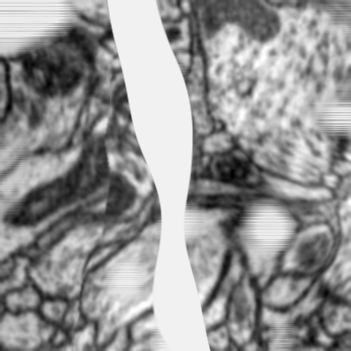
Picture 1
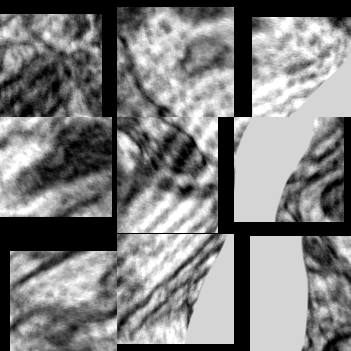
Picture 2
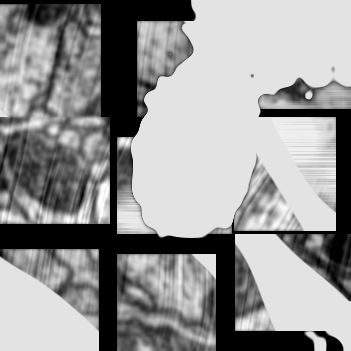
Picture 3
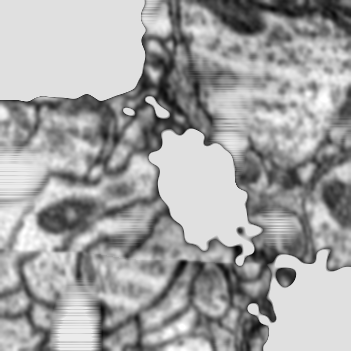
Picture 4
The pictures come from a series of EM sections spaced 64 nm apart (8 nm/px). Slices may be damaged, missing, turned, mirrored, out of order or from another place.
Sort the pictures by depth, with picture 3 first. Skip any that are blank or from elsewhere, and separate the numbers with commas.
3, 2, 1, 4

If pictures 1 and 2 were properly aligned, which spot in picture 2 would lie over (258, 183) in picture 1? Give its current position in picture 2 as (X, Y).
(204, 170)

